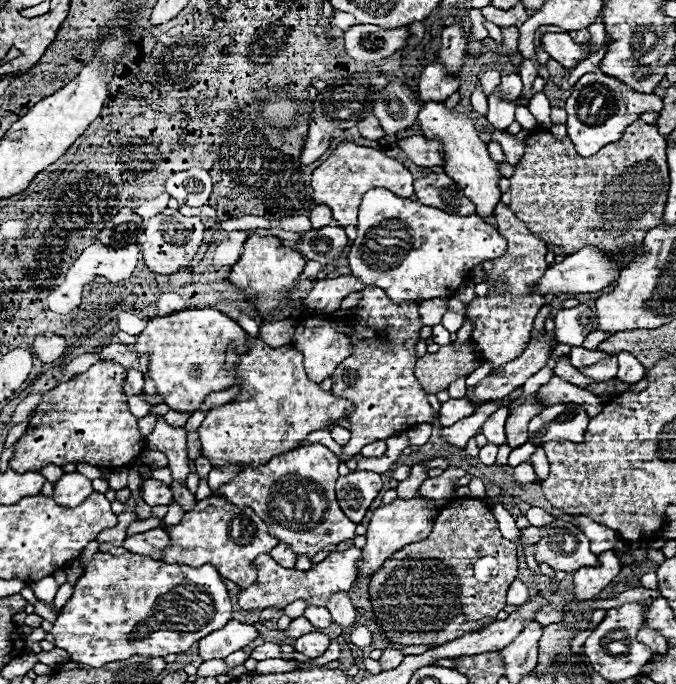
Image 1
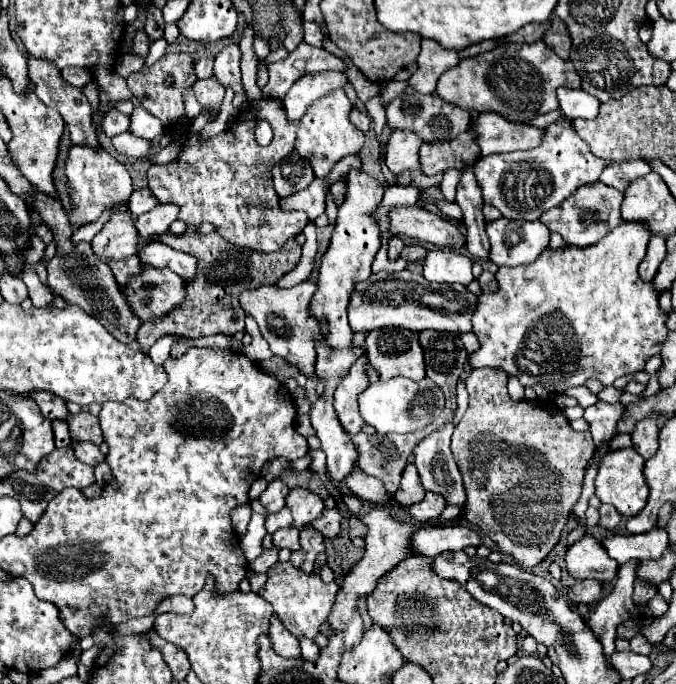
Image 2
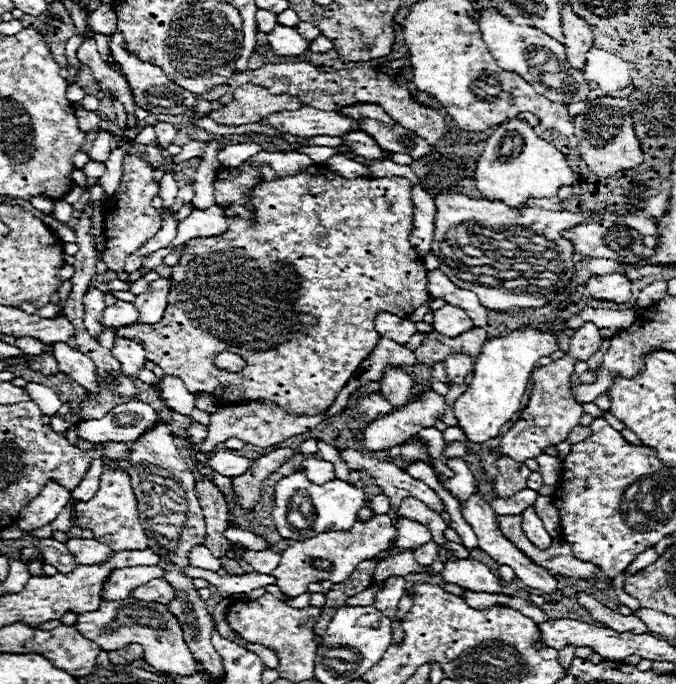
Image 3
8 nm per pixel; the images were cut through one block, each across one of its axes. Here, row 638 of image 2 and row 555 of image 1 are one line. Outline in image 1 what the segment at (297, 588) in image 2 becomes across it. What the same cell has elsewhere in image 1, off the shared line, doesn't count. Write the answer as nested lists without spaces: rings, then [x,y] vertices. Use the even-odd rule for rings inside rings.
[[[322,444],[300,446],[294,452],[274,456],[266,466],[244,468],[232,482],[216,494],[236,506],[252,508],[280,542],[290,544],[294,552],[316,556],[328,544],[340,544],[356,536],[356,526],[338,508],[334,484],[338,474],[338,456]]]

